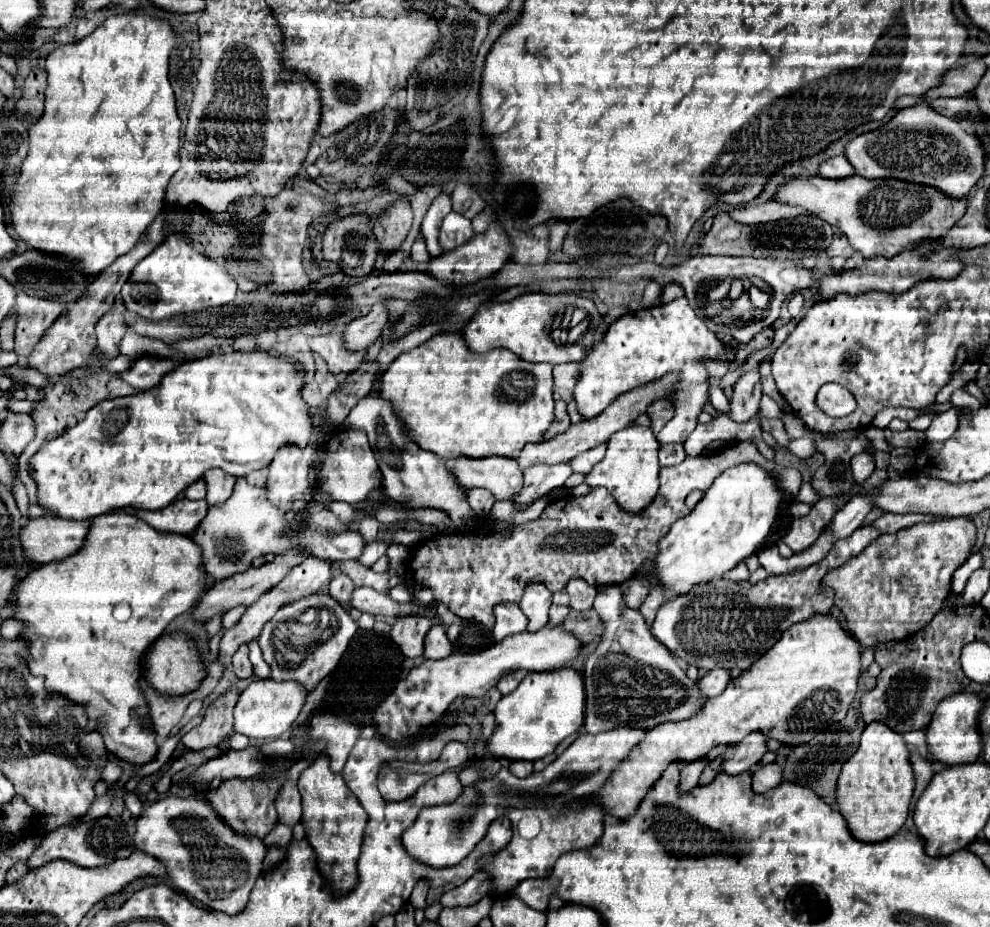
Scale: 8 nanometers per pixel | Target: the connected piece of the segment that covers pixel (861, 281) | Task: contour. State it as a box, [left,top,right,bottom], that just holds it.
[817,241,965,301]

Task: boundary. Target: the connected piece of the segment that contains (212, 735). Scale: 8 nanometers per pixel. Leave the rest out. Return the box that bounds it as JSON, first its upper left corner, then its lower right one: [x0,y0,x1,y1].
[183,685,239,751]

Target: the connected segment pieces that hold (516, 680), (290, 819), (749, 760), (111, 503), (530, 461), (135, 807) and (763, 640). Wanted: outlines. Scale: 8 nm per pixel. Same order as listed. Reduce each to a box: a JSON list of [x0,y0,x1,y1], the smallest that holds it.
[[497,669,527,695],[277,759,311,827],[723,731,767,775],[31,351,317,519],[515,373,679,471],[125,793,143,817],[651,529,879,671]]

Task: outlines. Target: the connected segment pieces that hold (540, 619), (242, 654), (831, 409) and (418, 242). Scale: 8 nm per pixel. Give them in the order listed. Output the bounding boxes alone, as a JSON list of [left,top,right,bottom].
[[519,583,553,631],[233,645,253,677],[817,383,857,417],[411,239,431,261]]

